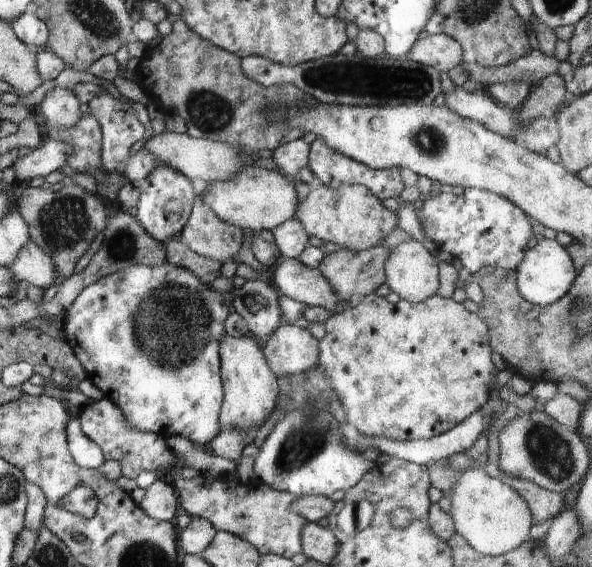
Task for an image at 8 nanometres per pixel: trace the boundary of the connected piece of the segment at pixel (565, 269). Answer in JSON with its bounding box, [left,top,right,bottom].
[516,237,576,306]

